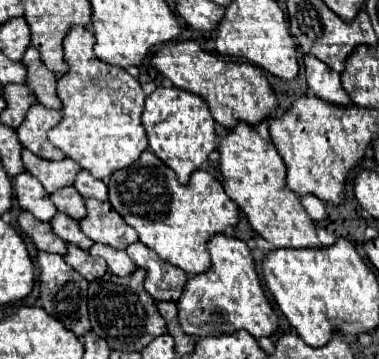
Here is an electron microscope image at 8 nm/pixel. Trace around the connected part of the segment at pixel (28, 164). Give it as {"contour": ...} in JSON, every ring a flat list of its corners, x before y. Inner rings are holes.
{"contour":[[28,149,22,151,22,161,24,161,26,171,30,175,34,175,48,189,48,193,54,193,62,187,74,185,74,177,82,171,82,167,72,159,46,161,46,159,36,157]]}

